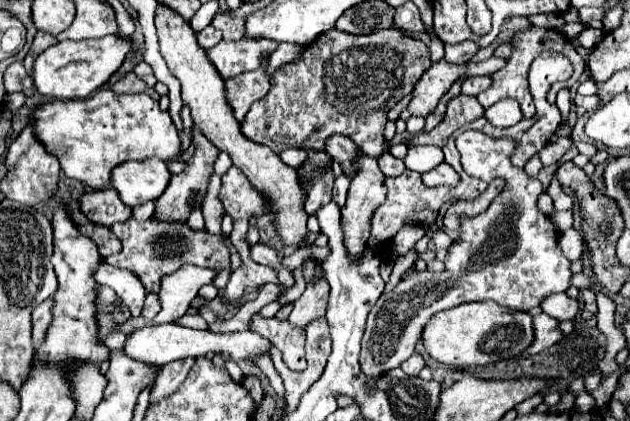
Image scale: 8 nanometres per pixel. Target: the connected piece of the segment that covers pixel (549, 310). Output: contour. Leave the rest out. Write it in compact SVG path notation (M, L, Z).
M557 293L545 299L541 307L547 315L555 317L557 321L575 321L577 311L579 311L579 301L567 297L567 293Z

